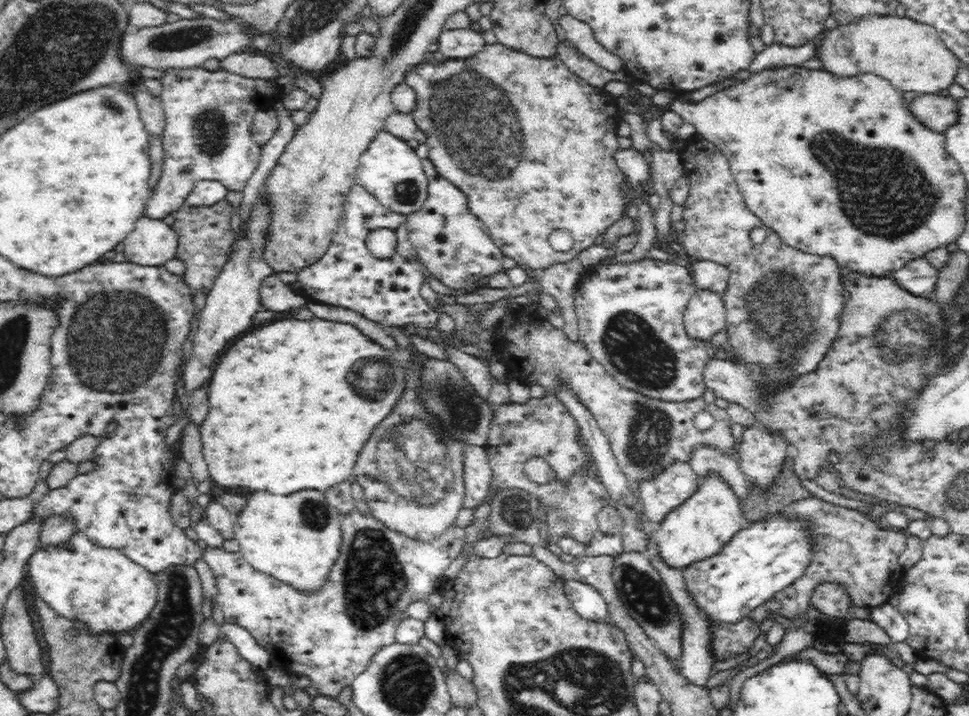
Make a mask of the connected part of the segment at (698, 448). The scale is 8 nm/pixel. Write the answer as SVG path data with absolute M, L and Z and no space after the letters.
M695 444L692 447L688 463L699 477L707 475L710 471L718 471L732 485L736 496L742 500L750 492L750 488L746 487L745 476L738 468L736 457L728 455L724 449L720 449L716 445Z

